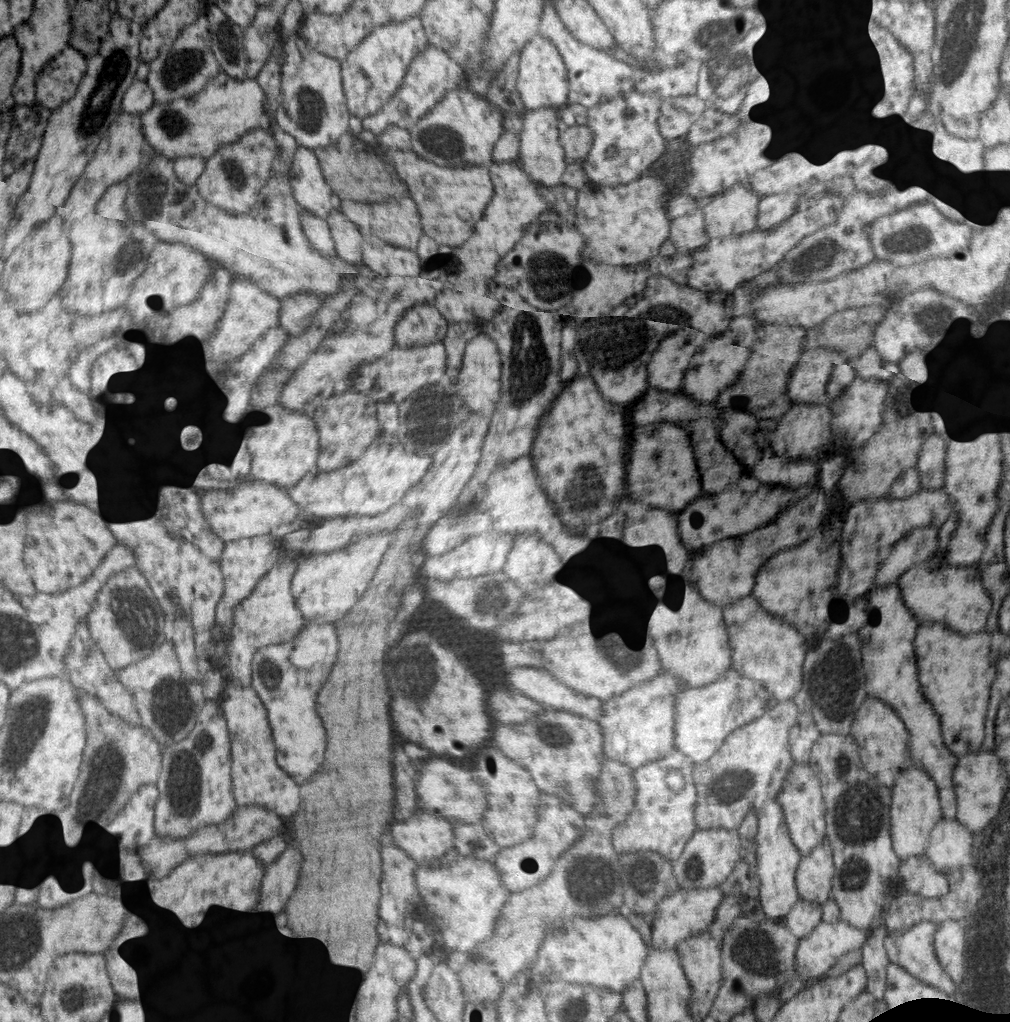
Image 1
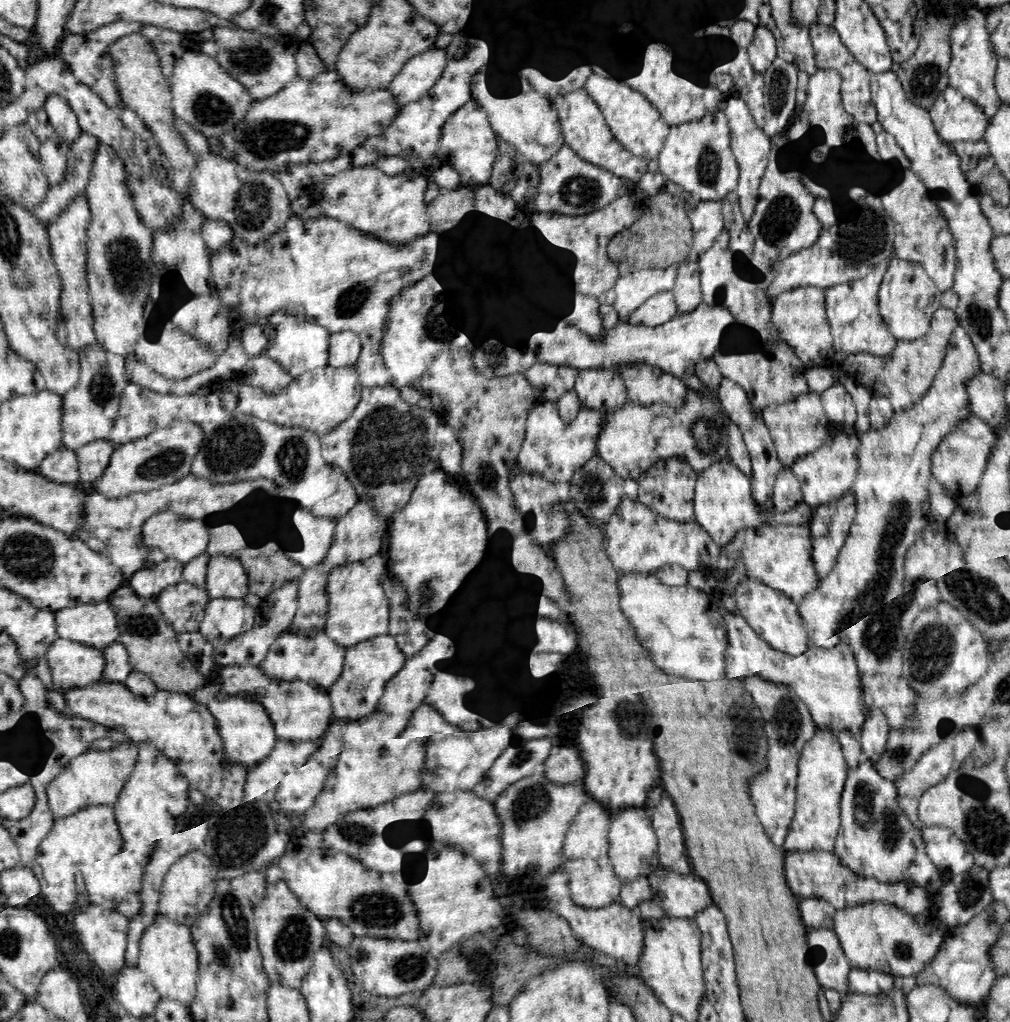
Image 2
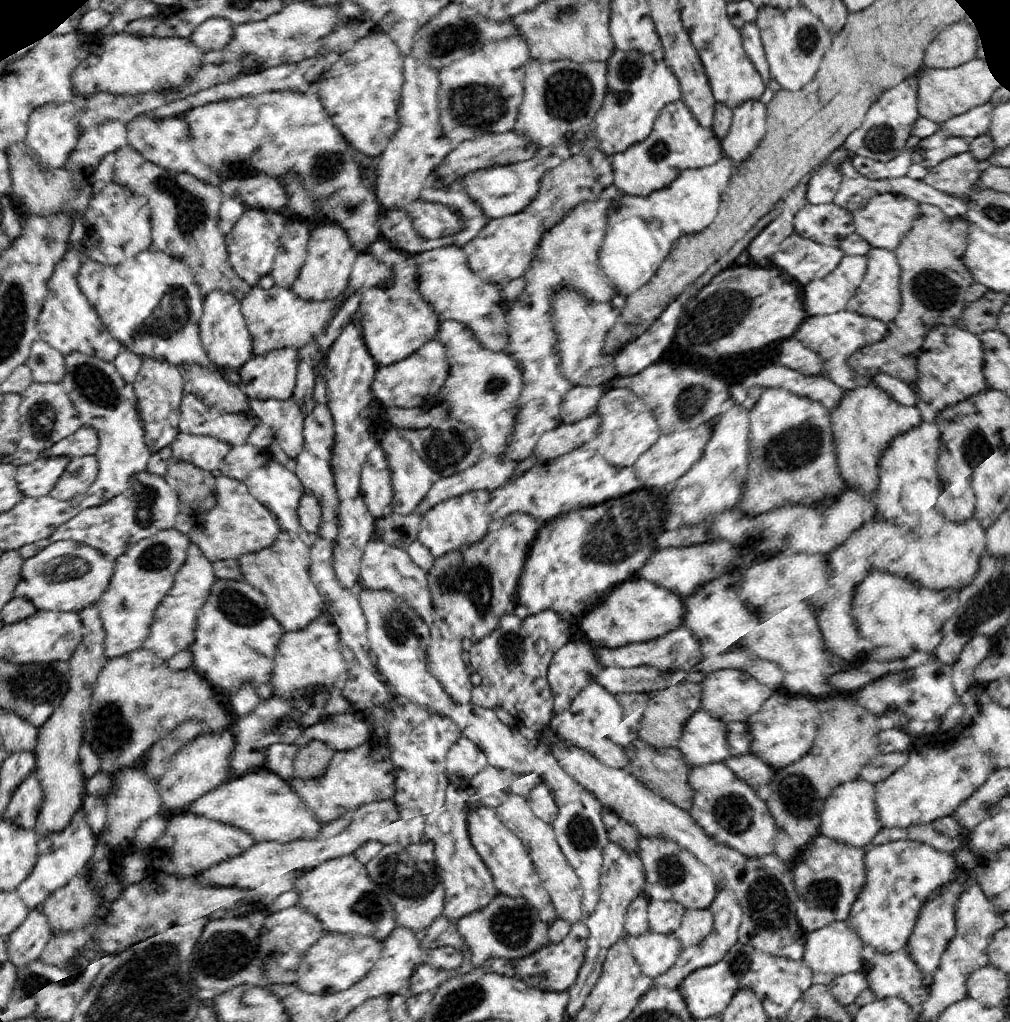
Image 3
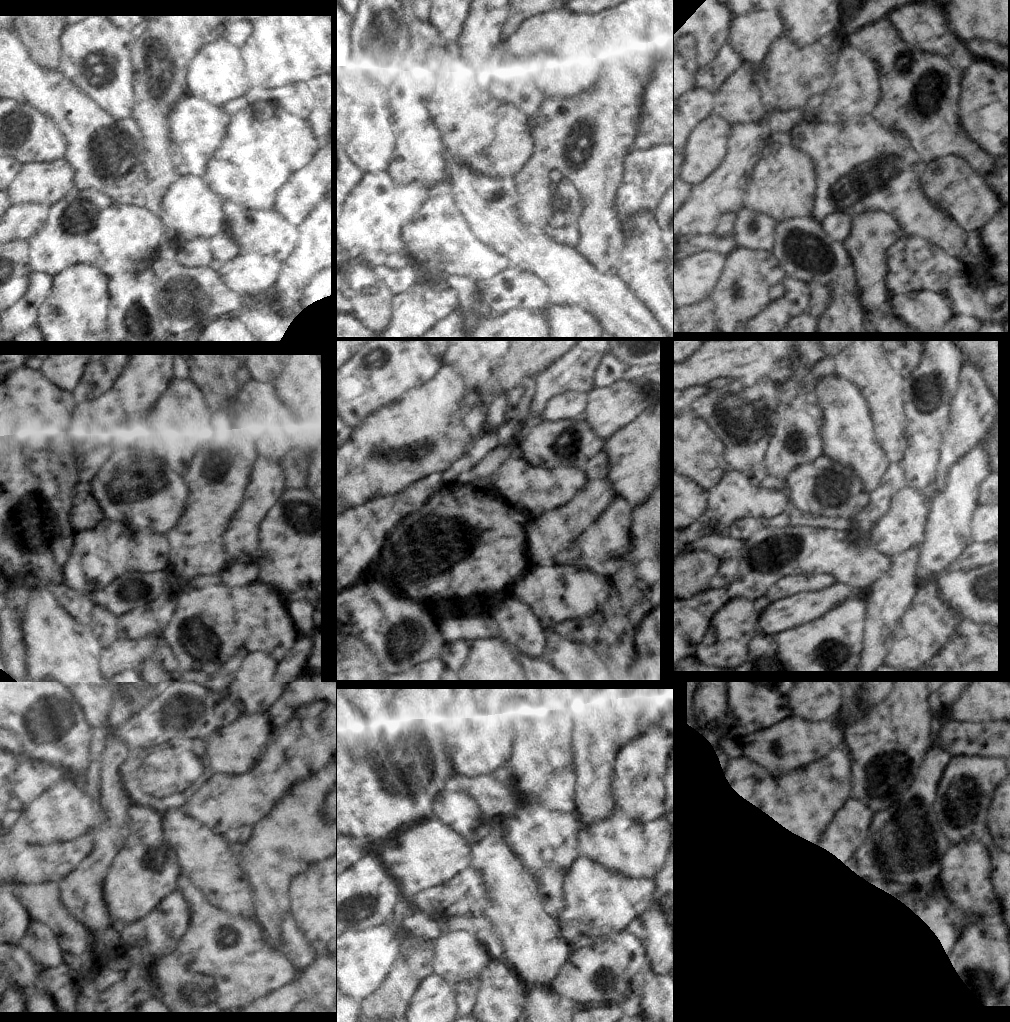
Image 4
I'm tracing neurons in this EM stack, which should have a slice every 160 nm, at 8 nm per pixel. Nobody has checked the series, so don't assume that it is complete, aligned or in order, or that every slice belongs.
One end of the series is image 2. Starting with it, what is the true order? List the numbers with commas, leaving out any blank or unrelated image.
2, 1, 3, 4

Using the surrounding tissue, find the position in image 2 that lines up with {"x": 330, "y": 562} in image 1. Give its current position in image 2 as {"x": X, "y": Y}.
{"x": 674, "y": 622}

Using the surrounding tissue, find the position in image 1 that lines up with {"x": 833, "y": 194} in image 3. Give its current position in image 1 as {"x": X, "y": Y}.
{"x": 420, "y": 876}

